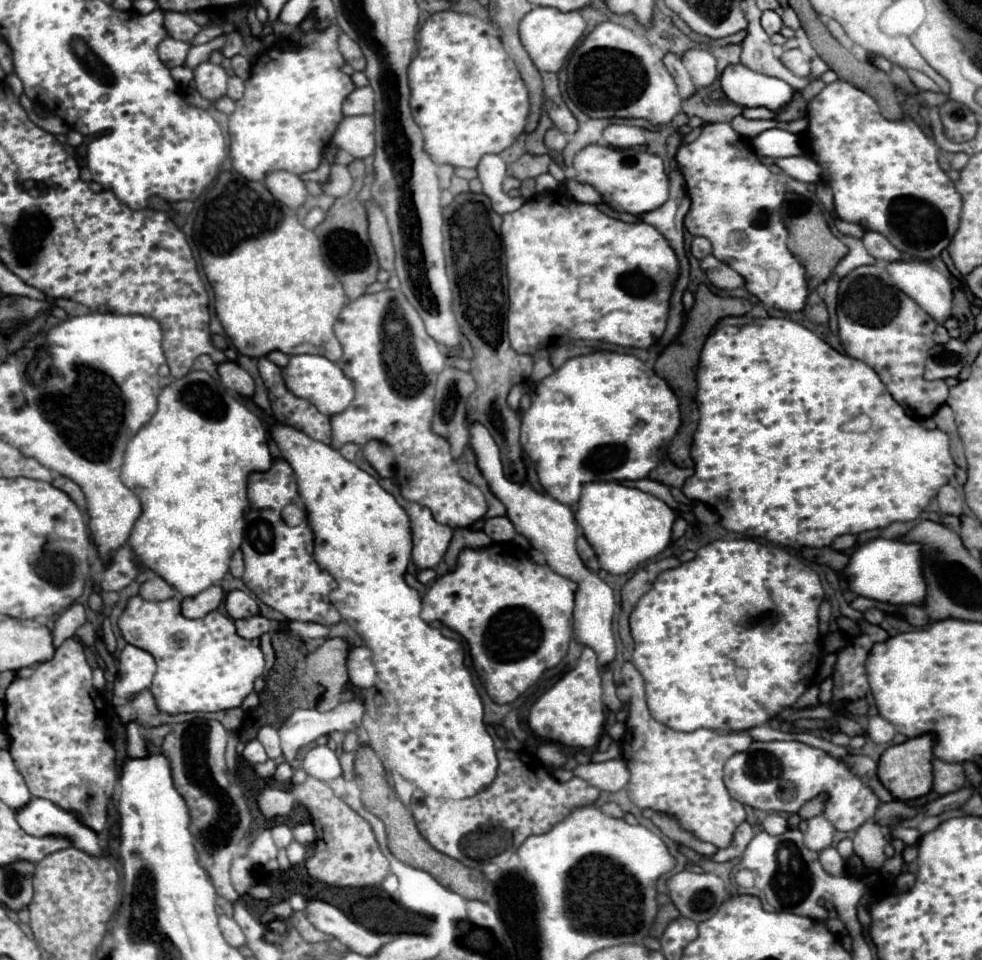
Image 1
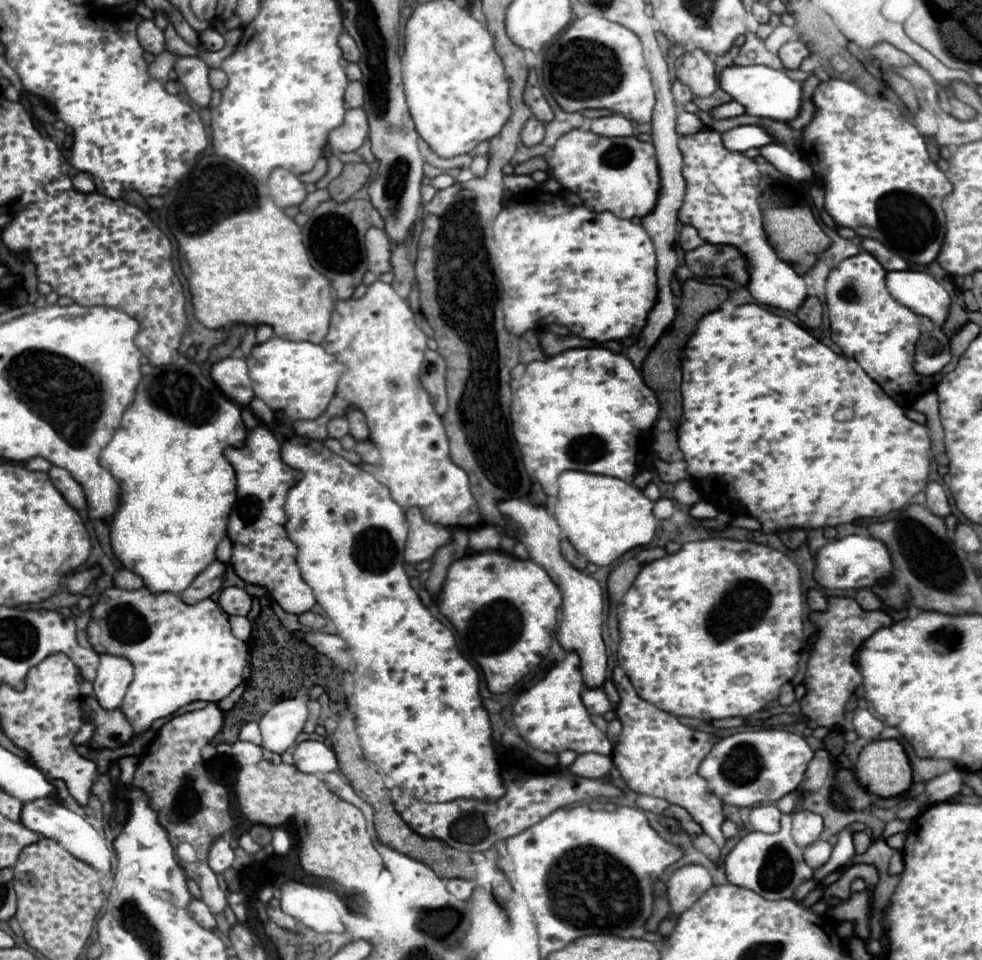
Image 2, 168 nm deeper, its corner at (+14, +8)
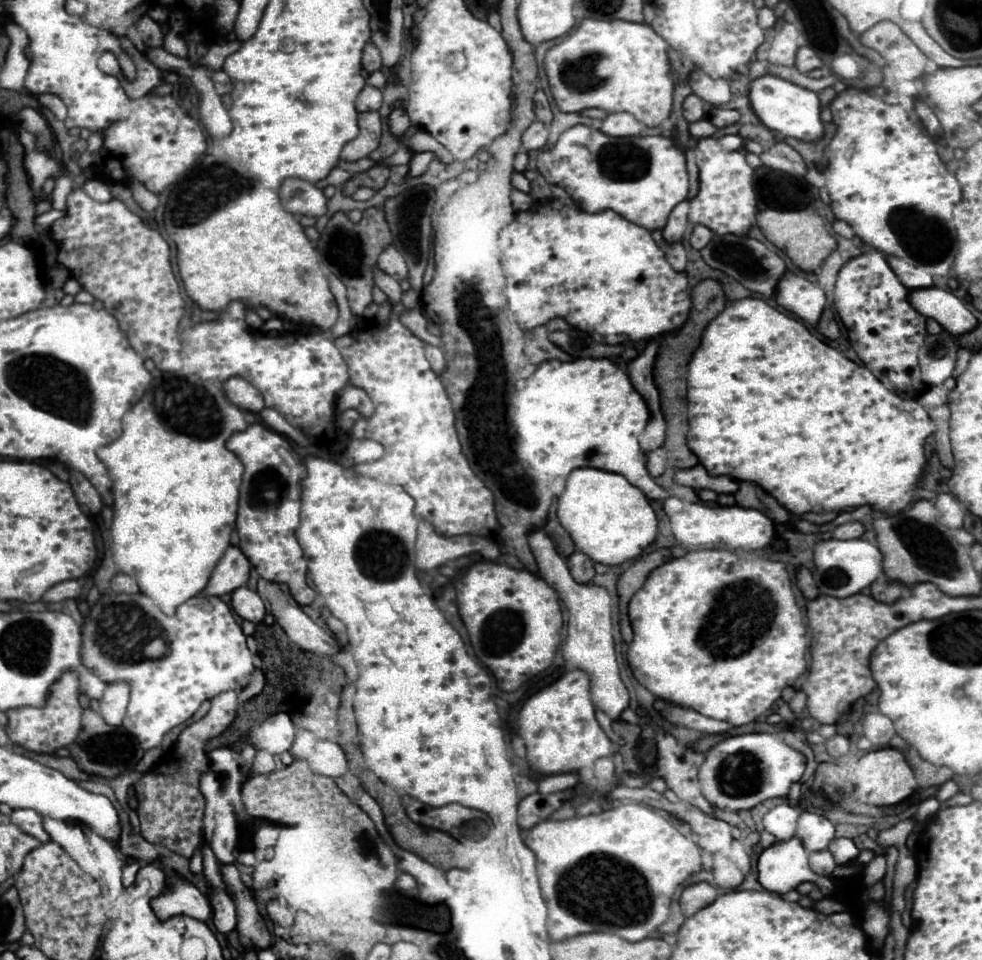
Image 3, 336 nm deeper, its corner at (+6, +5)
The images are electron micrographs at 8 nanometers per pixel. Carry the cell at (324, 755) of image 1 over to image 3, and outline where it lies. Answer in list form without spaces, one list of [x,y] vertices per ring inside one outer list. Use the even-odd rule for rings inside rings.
[[[320,741],[308,755],[308,763],[316,775],[342,777],[348,771],[346,755],[340,749],[340,745],[334,741]]]

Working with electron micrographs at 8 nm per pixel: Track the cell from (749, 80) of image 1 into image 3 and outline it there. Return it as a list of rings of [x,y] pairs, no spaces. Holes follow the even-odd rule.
[[[762,75],[750,83],[748,99],[750,99],[752,113],[768,129],[786,137],[802,139],[802,141],[816,141],[818,137],[822,137],[820,101],[814,91],[798,87],[796,83],[790,83],[776,75]]]

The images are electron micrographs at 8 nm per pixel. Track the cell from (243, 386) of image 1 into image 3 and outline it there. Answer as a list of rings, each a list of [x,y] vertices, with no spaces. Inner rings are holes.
[[[242,377],[226,379],[224,381],[224,391],[226,391],[228,399],[234,405],[238,405],[240,409],[246,409],[246,411],[252,411],[252,413],[260,413],[264,409],[262,393]]]

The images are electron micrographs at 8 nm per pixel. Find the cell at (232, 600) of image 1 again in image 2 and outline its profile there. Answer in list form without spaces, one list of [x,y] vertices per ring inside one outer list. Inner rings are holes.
[[[236,586],[224,588],[220,592],[218,602],[228,616],[234,616],[234,614],[244,614],[246,616],[250,612],[250,606],[252,606],[252,598],[248,596],[248,592],[242,590],[242,588],[236,588]]]

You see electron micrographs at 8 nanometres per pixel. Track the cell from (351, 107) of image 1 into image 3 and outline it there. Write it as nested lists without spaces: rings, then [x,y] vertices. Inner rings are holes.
[[[366,85],[360,95],[356,97],[356,111],[376,111],[380,109],[380,103],[382,103],[382,91],[376,89],[376,87],[370,87]]]

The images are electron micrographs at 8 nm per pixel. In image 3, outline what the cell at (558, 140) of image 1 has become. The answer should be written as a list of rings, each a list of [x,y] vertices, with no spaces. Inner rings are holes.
[[[534,121],[522,135],[522,147],[526,151],[538,151],[546,145],[546,137],[548,137],[546,125],[540,121]]]

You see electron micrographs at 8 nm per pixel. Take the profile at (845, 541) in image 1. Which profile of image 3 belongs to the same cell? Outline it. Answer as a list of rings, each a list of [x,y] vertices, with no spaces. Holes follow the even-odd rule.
[[[846,523],[846,525],[840,525],[832,531],[832,537],[834,539],[856,539],[862,535],[862,523]]]

